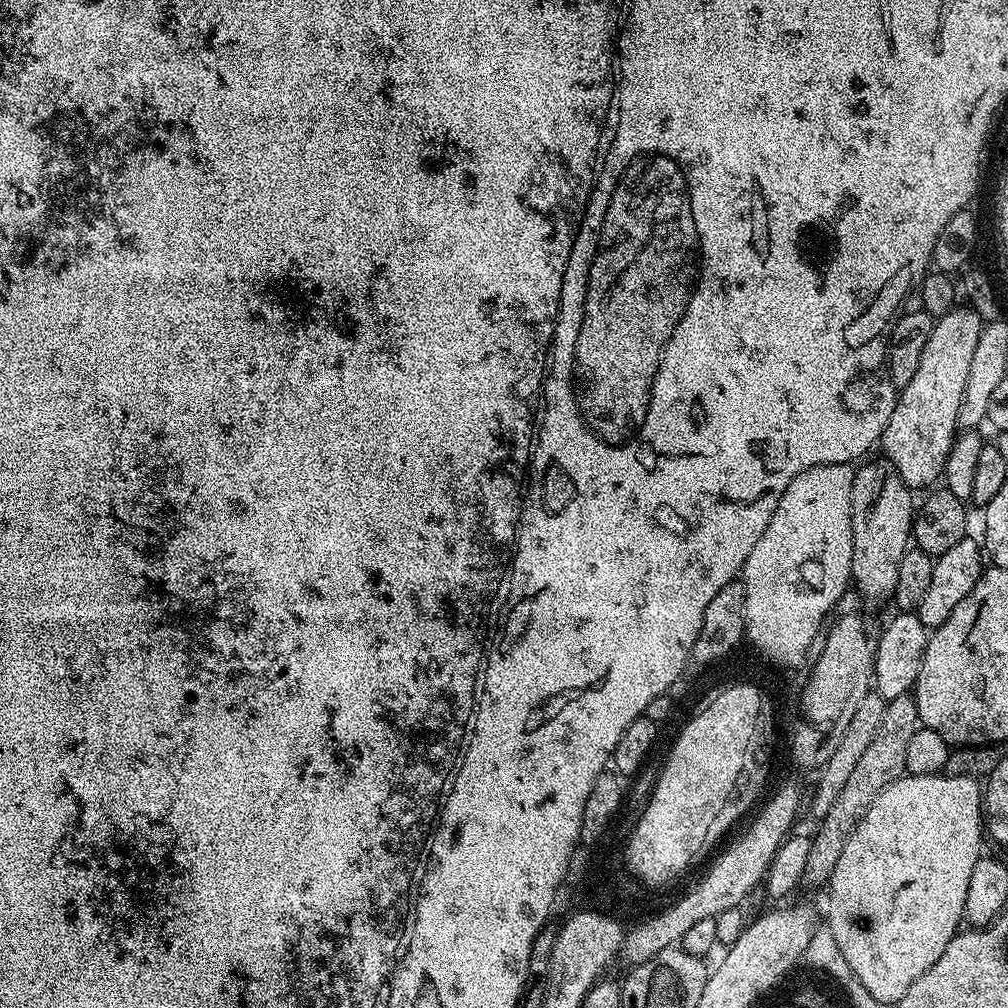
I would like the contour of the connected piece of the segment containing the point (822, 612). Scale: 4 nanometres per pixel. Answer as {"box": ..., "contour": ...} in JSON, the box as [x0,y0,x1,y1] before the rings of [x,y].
{"box":[748,464,856,652],"contour":[[[823,464],[814,466],[782,494],[766,534],[758,538],[758,546],[750,550],[748,558],[748,625],[756,644],[766,642],[774,652],[809,652],[816,640],[816,624],[828,616],[831,608],[840,603],[841,596],[849,591],[852,579],[852,507],[850,494],[854,486],[856,468],[852,464]]]}

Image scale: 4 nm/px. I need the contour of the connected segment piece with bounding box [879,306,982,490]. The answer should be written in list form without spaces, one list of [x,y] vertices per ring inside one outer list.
[[[957,306],[957,307],[953,308],[952,311],[945,314],[945,316],[939,317],[939,319],[937,319],[935,321],[935,323],[933,323],[933,325],[932,325],[932,333],[930,334],[930,342],[926,342],[926,350],[922,350],[922,362],[918,362],[918,370],[916,373],[914,373],[914,379],[911,380],[910,386],[906,386],[905,388],[899,389],[899,392],[898,392],[898,395],[896,398],[896,405],[894,406],[894,410],[890,414],[890,422],[886,422],[886,430],[884,431],[883,436],[881,436],[881,438],[880,438],[879,447],[881,449],[884,448],[884,452],[882,452],[883,459],[887,460],[889,464],[892,464],[894,466],[894,470],[898,470],[898,474],[902,478],[902,482],[906,482],[908,484],[909,488],[911,488],[913,490],[919,490],[919,488],[924,488],[924,487],[925,487],[924,489],[927,489],[929,486],[932,486],[932,485],[927,486],[927,484],[932,484],[935,482],[935,480],[937,483],[937,481],[939,481],[941,479],[941,477],[943,477],[944,467],[946,466],[946,458],[950,454],[950,450],[952,449],[952,444],[955,442],[957,435],[958,435],[958,425],[960,422],[960,419],[958,418],[958,406],[962,406],[962,394],[966,390],[966,378],[970,378],[970,362],[974,359],[974,349],[976,349],[976,347],[978,347],[978,338],[980,337],[981,327],[982,327],[982,321],[980,319],[980,316],[976,312],[975,308],[973,308],[971,306]]]

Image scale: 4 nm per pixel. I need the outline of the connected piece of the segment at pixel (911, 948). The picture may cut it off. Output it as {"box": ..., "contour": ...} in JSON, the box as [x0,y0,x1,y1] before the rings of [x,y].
{"box":[826,774,982,1006],"contour":[[[907,774],[900,777],[899,780],[893,781],[892,784],[885,786],[885,789],[874,799],[874,804],[860,822],[850,838],[846,842],[845,849],[839,855],[838,864],[834,868],[833,876],[828,880],[826,891],[828,891],[828,920],[826,927],[830,934],[834,934],[834,942],[838,942],[838,950],[842,950],[842,958],[850,962],[850,970],[882,1002],[885,1006],[894,1006],[942,958],[942,950],[950,946],[950,942],[964,920],[964,907],[966,906],[966,886],[970,886],[970,874],[974,870],[976,861],[981,859],[980,852],[980,832],[982,836],[982,793],[980,785],[972,779],[971,776],[946,777],[943,774],[935,776],[909,776]]]}

